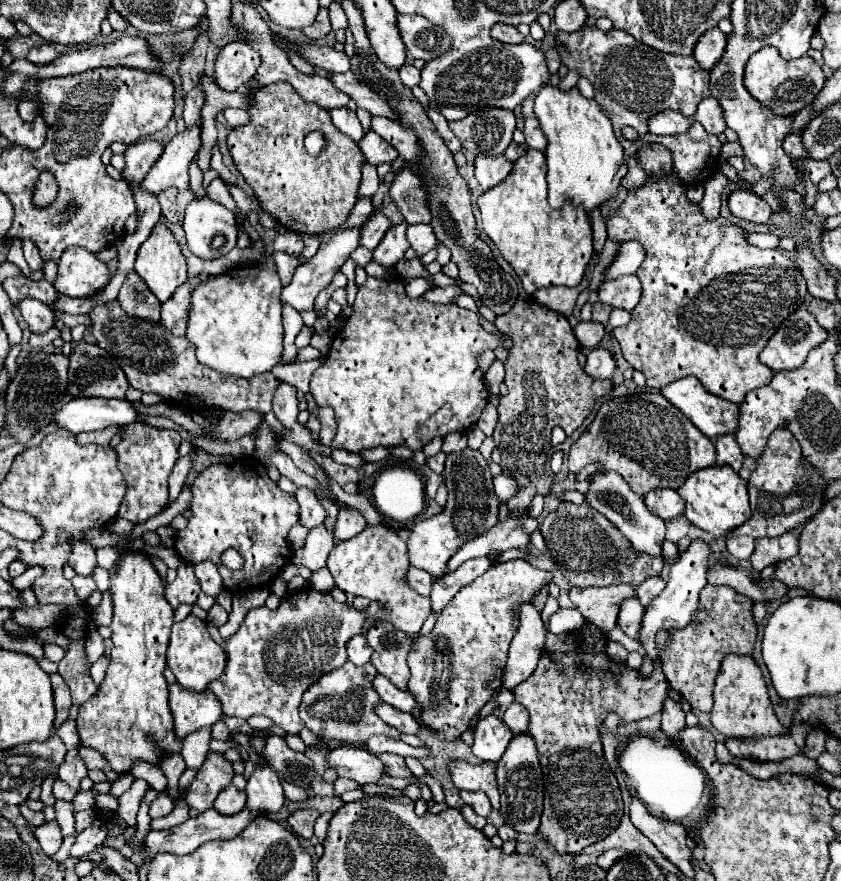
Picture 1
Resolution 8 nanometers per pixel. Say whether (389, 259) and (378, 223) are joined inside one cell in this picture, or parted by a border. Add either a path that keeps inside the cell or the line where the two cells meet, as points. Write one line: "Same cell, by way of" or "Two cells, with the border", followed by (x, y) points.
Two cells, with the border (372, 251), (377, 248), (385, 234), (389, 231), (389, 228), (394, 225)

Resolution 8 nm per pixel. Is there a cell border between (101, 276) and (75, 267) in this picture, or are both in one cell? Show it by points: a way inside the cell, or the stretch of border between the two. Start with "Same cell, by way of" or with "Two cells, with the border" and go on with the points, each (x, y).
Same cell, by way of (88, 277)

